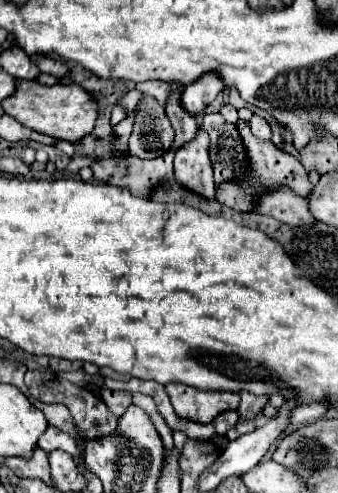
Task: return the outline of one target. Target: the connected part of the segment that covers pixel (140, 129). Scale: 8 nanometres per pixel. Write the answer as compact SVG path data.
M145 96L137 110L139 114L135 118L133 134L129 138L131 156L157 158L163 152L169 152L175 132L165 116L165 108L155 98Z

